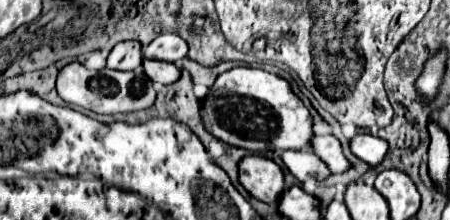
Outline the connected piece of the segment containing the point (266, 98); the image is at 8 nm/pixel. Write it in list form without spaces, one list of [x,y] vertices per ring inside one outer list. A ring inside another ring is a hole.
[[[233,67],[225,73],[221,73],[213,87],[209,89],[207,97],[201,101],[201,119],[205,129],[215,135],[217,139],[221,139],[227,145],[235,145],[247,151],[275,151],[275,149],[307,149],[311,147],[311,151],[315,155],[319,155],[319,159],[323,159],[323,163],[327,163],[327,169],[333,173],[343,173],[349,169],[349,161],[345,159],[339,141],[333,135],[315,135],[313,137],[313,119],[307,111],[307,107],[301,103],[301,99],[291,91],[291,85],[267,71],[261,69],[251,69],[251,67]]]

